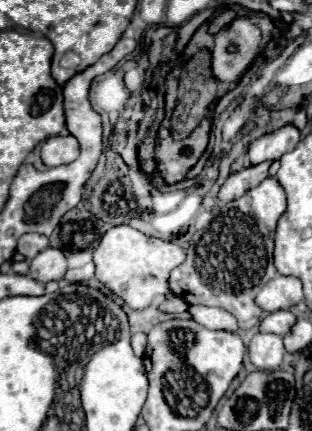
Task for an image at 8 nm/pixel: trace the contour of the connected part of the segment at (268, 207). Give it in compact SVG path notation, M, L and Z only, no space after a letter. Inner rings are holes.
M266 178L260 186L248 190L242 198L222 204L220 216L206 228L194 234L188 246L188 258L172 270L170 274L170 290L180 296L188 304L202 304L202 306L220 306L238 318L242 330L248 330L260 322L262 310L256 306L254 298L260 292L262 282L268 282L278 276L272 260L274 250L274 232L280 216L286 212L286 194L282 186L274 178Z

